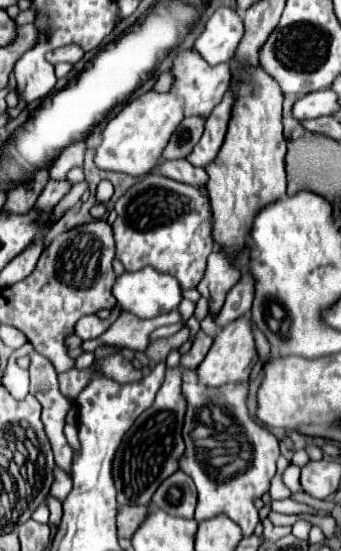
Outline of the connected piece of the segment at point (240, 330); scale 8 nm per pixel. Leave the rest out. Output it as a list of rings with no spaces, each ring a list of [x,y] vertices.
[[[240,317],[238,321],[226,325],[226,329],[222,329],[214,337],[214,345],[210,347],[206,359],[196,369],[198,383],[206,385],[206,387],[220,387],[220,385],[226,385],[226,383],[244,383],[244,381],[250,379],[250,373],[252,373],[256,359],[258,359],[258,353],[256,353],[256,347],[254,347],[250,319]]]

